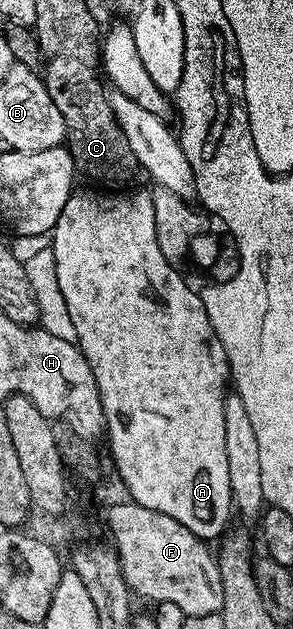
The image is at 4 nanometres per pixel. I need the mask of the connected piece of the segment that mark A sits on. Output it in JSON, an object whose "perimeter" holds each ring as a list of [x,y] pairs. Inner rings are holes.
{"perimeter":[[[80,188],[71,191],[68,202],[64,202],[64,210],[60,213],[52,233],[52,247],[55,252],[60,293],[64,296],[64,303],[68,306],[68,313],[76,328],[78,349],[84,354],[100,390],[100,402],[104,406],[106,419],[104,436],[105,439],[110,439],[110,456],[114,459],[114,468],[118,471],[127,494],[130,495],[127,497],[133,503],[148,506],[148,510],[156,510],[160,514],[168,514],[168,518],[176,518],[180,526],[192,530],[192,534],[196,534],[202,540],[217,541],[227,531],[231,523],[230,516],[232,517],[228,458],[224,447],[224,402],[228,395],[230,367],[224,354],[224,346],[220,346],[220,338],[216,338],[216,330],[212,330],[212,322],[208,322],[208,310],[204,310],[201,295],[197,291],[193,292],[186,285],[185,278],[178,273],[181,271],[170,264],[168,258],[164,258],[164,254],[160,254],[160,245],[156,243],[156,214],[152,210],[149,191],[97,192],[94,188]]]}

